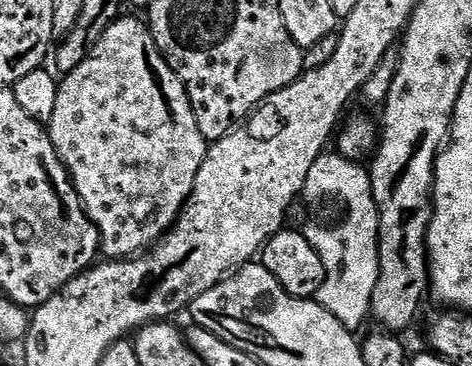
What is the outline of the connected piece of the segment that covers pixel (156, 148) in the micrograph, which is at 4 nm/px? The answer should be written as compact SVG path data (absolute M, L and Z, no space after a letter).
M119 16L100 35L100 43L92 47L88 59L76 67L76 71L65 74L61 78L56 95L56 111L52 111L52 119L48 122L48 132L52 143L56 147L58 157L64 163L67 173L70 174L70 182L74 190L78 192L78 198L82 200L86 208L88 219L98 228L98 234L102 237L101 256L106 259L129 259L139 256L151 247L158 244L166 236L170 226L178 219L178 214L186 206L186 200L190 198L192 187L196 183L196 175L200 171L200 163L204 163L208 143L204 135L200 135L200 127L196 127L196 115L190 106L190 100L186 94L184 83L168 67L168 63L162 57L162 52L156 47L154 36L150 33L150 26L145 20L137 21L134 17Z

